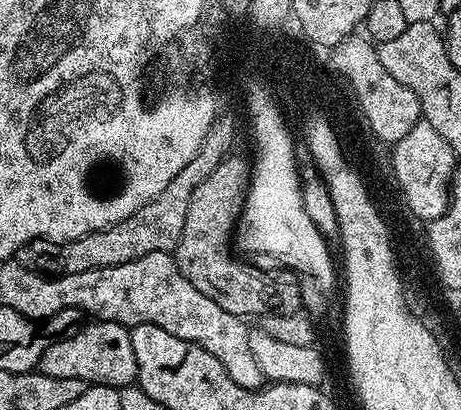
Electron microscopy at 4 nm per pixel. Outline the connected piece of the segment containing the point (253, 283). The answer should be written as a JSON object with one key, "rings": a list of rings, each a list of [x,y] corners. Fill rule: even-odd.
{"rings":[[[231,153],[224,161],[220,161],[220,165],[216,165],[216,169],[212,169],[212,173],[208,173],[208,177],[204,177],[204,181],[200,181],[200,185],[196,185],[196,193],[192,193],[192,201],[188,201],[188,217],[184,217],[184,233],[180,233],[172,254],[178,263],[180,274],[188,277],[188,281],[192,281],[192,285],[196,285],[196,289],[200,289],[204,297],[216,301],[220,309],[228,309],[228,313],[243,317],[251,317],[250,315],[261,317],[273,308],[270,306],[274,303],[274,291],[270,288],[269,281],[260,272],[249,271],[244,264],[237,263],[233,253],[230,252],[232,236],[235,234],[242,208],[246,204],[251,168],[251,164],[249,162],[246,164],[238,153]]]}

